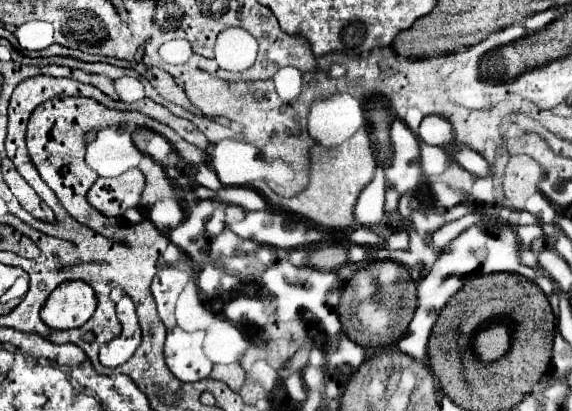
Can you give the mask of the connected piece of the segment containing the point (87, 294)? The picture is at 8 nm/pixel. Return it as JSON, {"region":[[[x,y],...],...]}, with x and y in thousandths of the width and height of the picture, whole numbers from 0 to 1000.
{"region":[[[115,684],[91,708],[70,766],[87,800],[136,800],[164,757],[168,718],[161,698],[147,684]]]}

